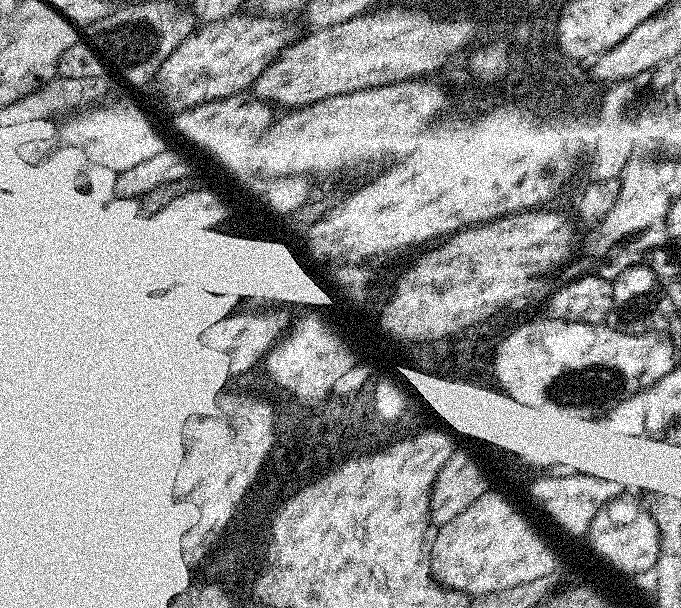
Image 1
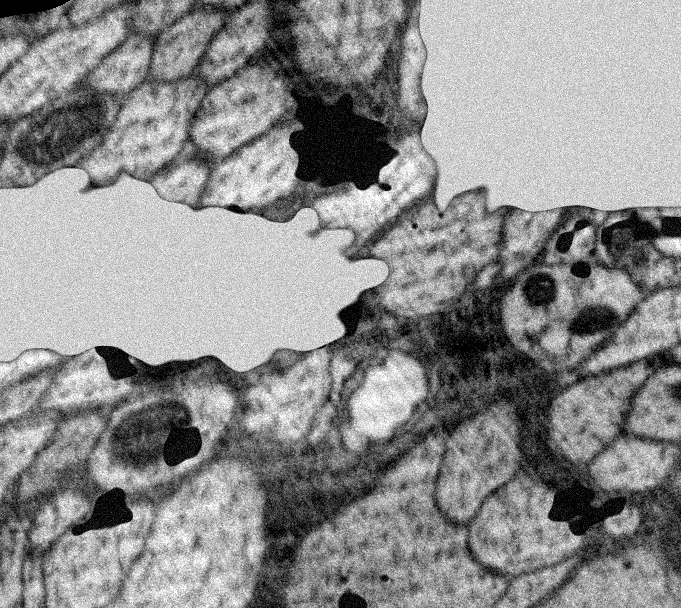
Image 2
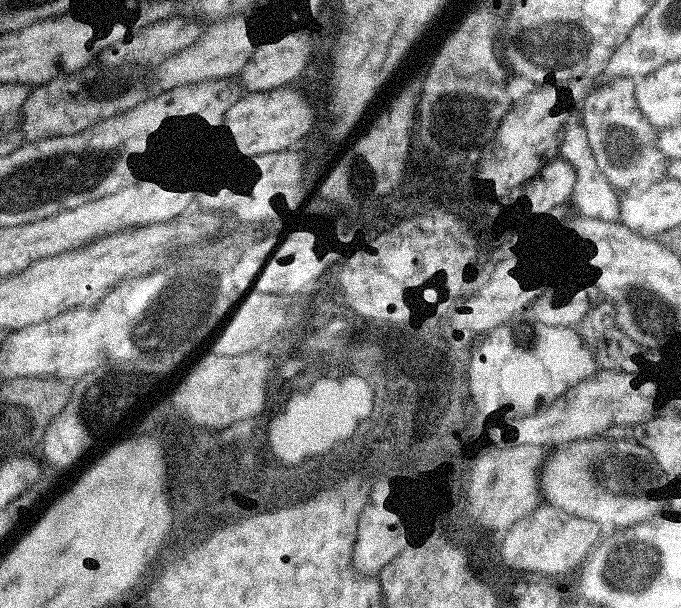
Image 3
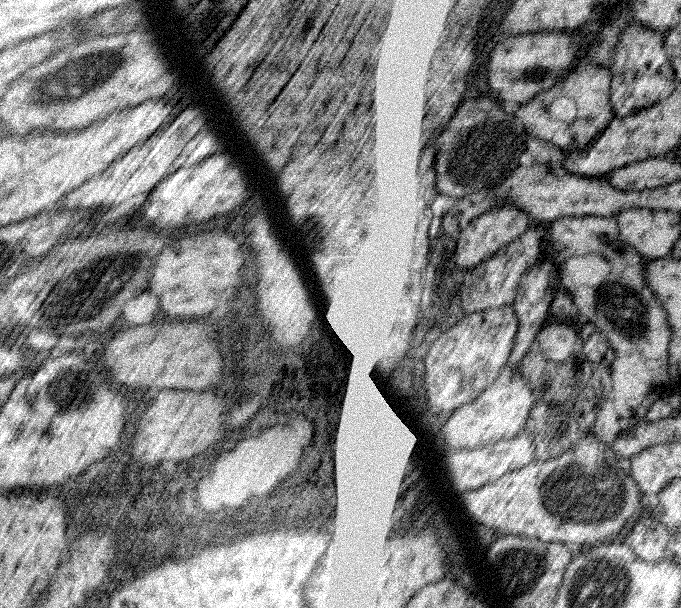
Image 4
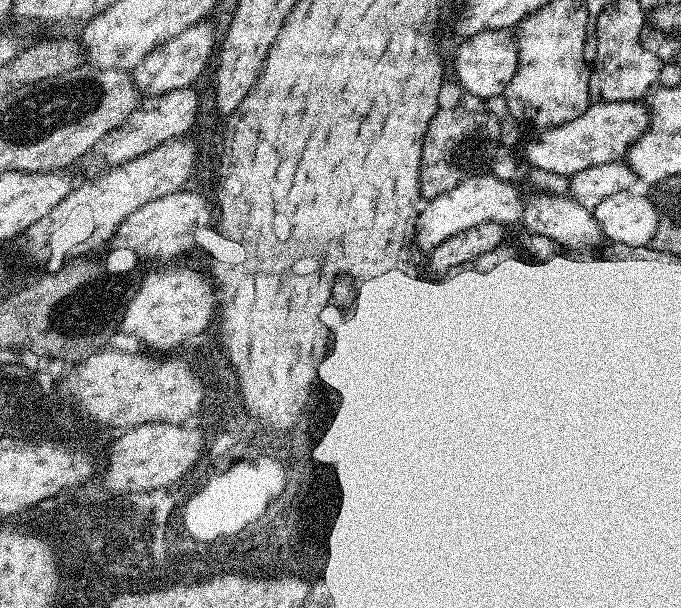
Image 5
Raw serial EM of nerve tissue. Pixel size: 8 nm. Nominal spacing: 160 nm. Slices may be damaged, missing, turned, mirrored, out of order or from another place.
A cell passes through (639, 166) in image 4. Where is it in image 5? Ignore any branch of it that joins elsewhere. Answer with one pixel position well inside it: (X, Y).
(589, 188)

